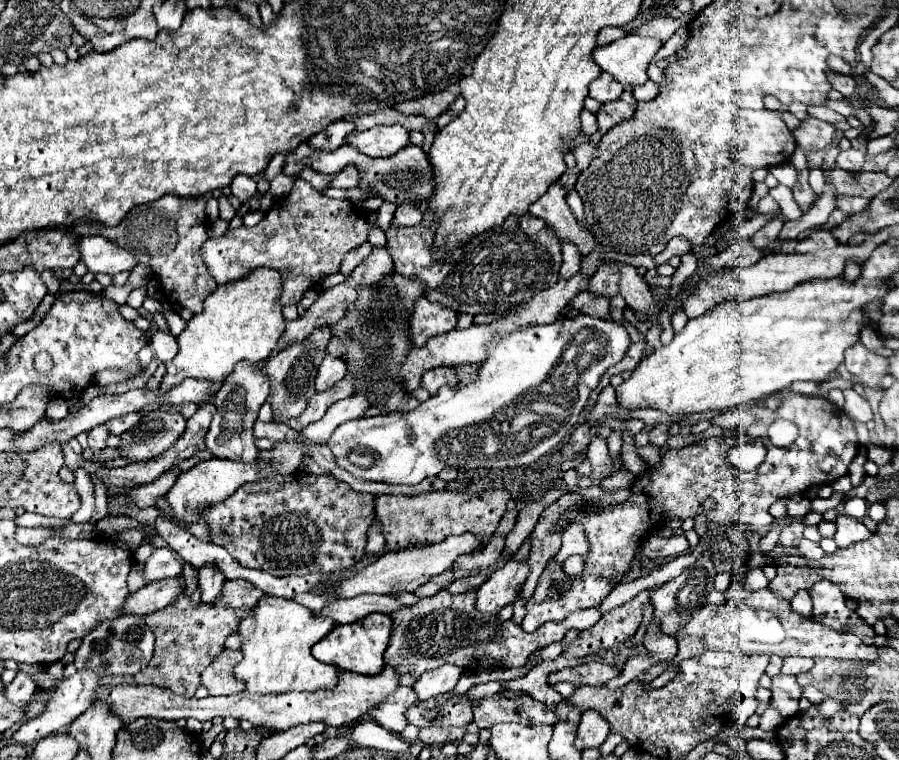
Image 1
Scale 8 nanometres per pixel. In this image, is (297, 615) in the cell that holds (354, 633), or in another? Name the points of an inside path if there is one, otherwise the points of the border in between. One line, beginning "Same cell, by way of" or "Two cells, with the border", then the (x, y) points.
Two cells, with the border (335, 625), (335, 629), (332, 629), (332, 632), (328, 633), (321, 641), (318, 641), (312, 647), (311, 652), (322, 663), (335, 665), (340, 671)

